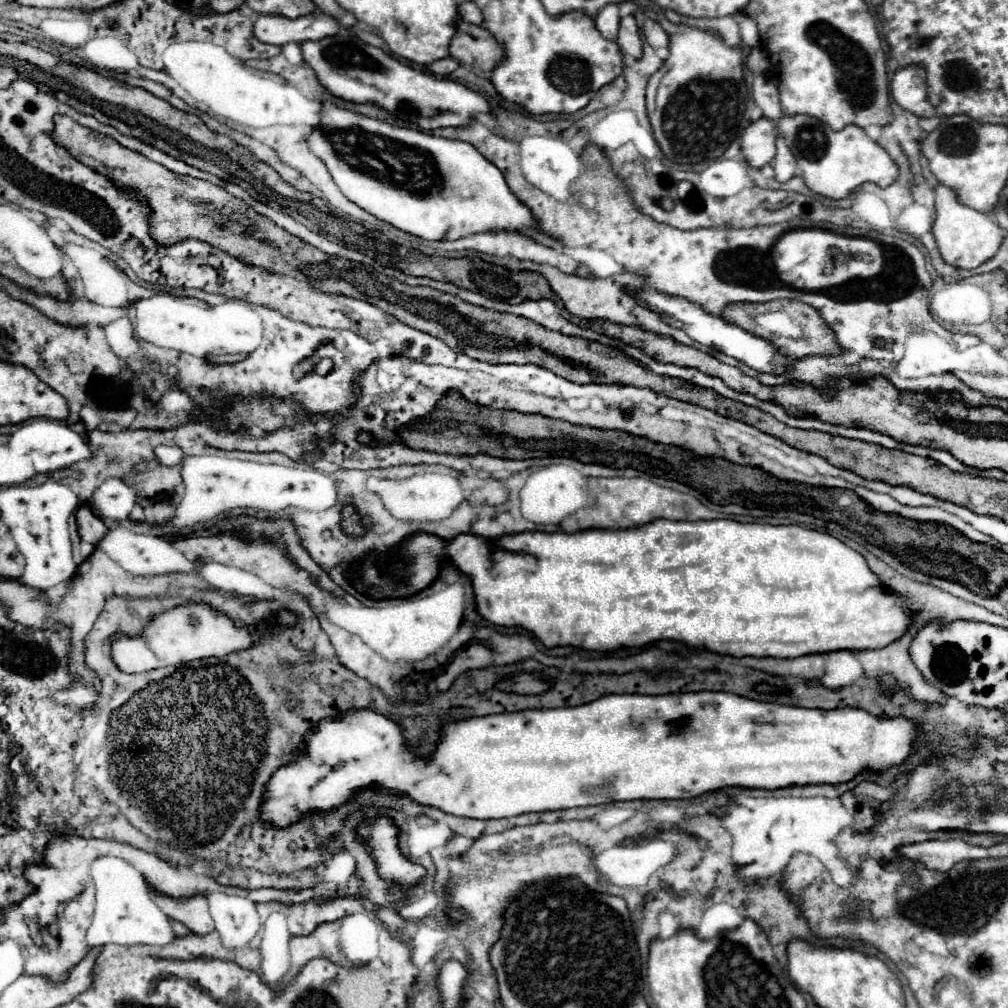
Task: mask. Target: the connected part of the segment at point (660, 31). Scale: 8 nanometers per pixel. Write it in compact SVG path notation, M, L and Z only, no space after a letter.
M646 18L642 30L644 30L644 36L646 36L646 40L648 40L648 44L650 44L652 48L660 48L660 46L668 46L668 44L670 44L668 34L664 32L664 28L662 28L656 20Z

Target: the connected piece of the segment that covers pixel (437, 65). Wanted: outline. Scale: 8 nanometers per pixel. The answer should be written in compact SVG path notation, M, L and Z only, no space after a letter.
M444 58L444 60L436 60L428 66L428 70L436 76L448 76L458 68L458 62L454 58Z

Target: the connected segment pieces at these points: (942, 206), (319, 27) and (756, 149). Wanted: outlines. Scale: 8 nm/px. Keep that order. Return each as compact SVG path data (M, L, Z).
M938 184L936 186L936 222L932 226L932 234L938 242L942 258L958 268L976 268L990 260L1002 246L1006 230L996 224L996 220L990 214L978 212L966 204L958 202L956 190Z
M312 12L308 16L290 20L272 14L260 14L254 22L254 34L260 42L284 46L288 42L306 42L334 36L342 24L322 12Z
M760 118L752 122L740 138L740 146L748 164L754 168L770 164L776 156L776 138L778 138L778 128L772 120Z

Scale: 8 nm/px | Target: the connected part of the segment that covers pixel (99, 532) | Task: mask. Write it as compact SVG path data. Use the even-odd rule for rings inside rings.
M84 502L78 510L76 510L76 520L78 520L78 532L80 538L84 542L92 542L98 544L100 538L106 534L106 524L102 522L102 518L92 510L92 506L88 502Z

